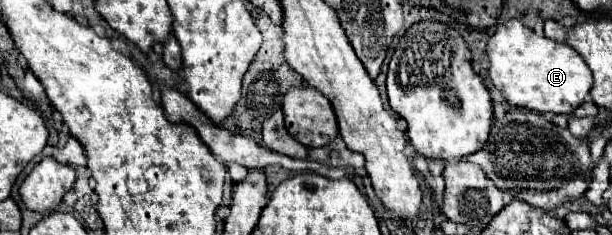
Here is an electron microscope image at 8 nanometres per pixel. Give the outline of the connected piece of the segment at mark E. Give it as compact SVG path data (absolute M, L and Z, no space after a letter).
M515 18L499 24L487 42L487 54L491 60L489 76L511 106L523 106L543 114L573 114L593 88L593 74L587 62L569 44L537 36Z

